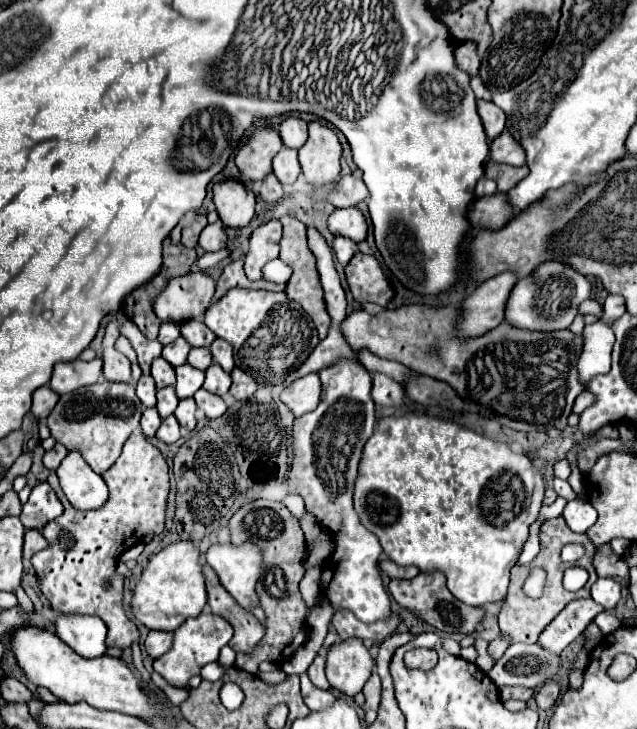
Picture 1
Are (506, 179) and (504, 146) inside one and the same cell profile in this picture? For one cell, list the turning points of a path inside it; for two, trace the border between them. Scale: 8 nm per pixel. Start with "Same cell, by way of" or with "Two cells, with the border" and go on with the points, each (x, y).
Two cells, with the border (488, 161), (497, 164), (508, 164), (516, 167), (526, 165)

